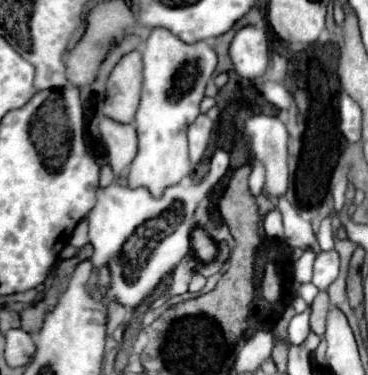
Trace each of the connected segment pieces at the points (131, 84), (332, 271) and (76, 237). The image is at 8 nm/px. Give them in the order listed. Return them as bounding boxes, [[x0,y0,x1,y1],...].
[[103,50,143,124],[313,250,339,290],[71,222,89,248]]

